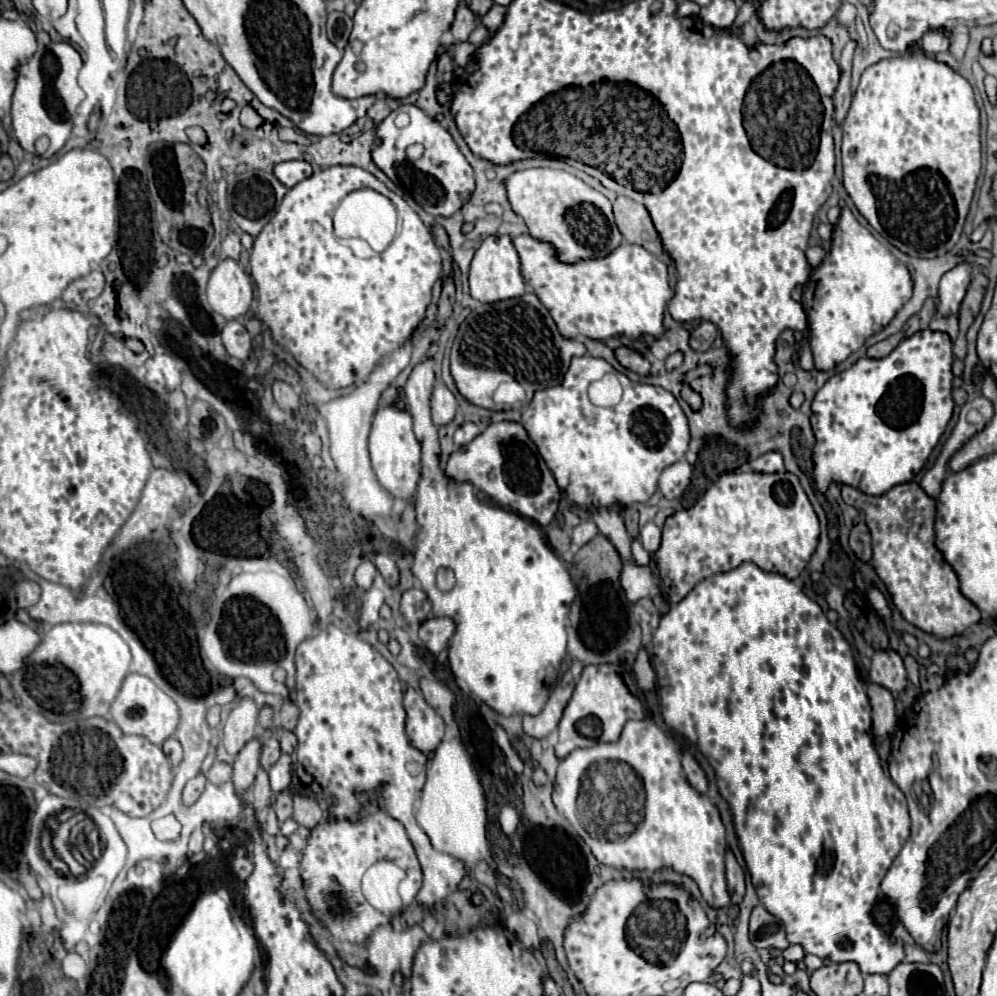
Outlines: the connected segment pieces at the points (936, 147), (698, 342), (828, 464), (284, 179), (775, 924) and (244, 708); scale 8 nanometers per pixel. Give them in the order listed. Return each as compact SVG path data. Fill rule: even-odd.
M916 52L912 56L898 56L898 58L888 58L872 64L870 68L864 70L860 84L854 92L852 106L842 122L842 166L844 166L844 188L854 200L858 212L868 220L868 224L882 234L886 240L890 240L892 246L896 246L900 252L914 256L914 258L936 258L948 254L956 242L962 236L962 228L970 210L970 202L974 196L976 180L980 174L980 112L974 100L972 86L968 84L966 78L962 78L958 72L950 70L946 64L936 62L934 58L926 58L924 52ZM856 148L856 156L850 156L850 150Z
M700 322L690 334L690 348L696 352L704 352L712 346L718 336L718 328L712 322Z
M920 330L904 338L896 350L884 358L860 358L852 368L832 376L812 402L814 446L814 476L818 490L826 490L830 482L854 486L870 496L880 496L900 482L910 482L926 464L932 448L944 434L952 410L952 340L944 332Z
M292 160L292 162L280 162L274 166L274 174L276 178L286 186L292 188L296 186L300 180L308 178L312 174L312 166L304 160Z
M758 904L750 916L750 942L756 948L784 950L790 946L786 940L784 924L776 916L772 916L762 904Z
M242 698L238 706L228 714L222 726L222 744L236 758L236 754L244 748L244 742L256 736L256 704L250 698Z

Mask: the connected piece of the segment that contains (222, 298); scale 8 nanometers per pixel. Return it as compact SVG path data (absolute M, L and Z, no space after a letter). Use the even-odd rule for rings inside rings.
M232 258L218 262L208 278L206 292L212 310L222 314L226 320L236 320L244 316L254 296L250 276Z

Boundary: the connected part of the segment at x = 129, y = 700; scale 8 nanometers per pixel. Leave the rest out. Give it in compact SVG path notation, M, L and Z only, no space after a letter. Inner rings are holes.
M128 674L112 708L110 708L112 720L126 732L126 734L138 734L148 738L154 744L162 744L166 738L170 738L178 726L178 706L168 694L164 694L150 678L142 674Z

